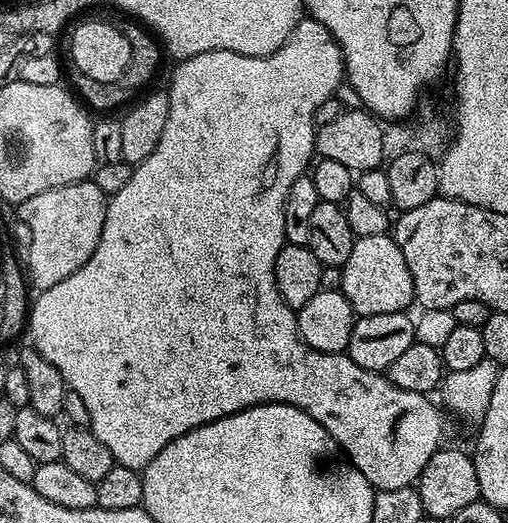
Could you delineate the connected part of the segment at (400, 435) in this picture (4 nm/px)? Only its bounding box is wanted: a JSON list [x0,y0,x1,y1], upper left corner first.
[28,16,447,491]

